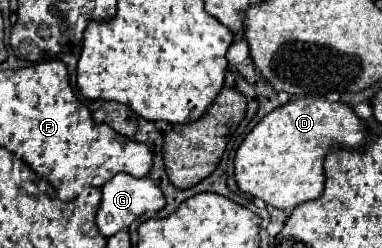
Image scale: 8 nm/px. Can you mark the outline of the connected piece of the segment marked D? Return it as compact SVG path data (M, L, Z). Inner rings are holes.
M298 97L288 101L286 105L270 111L240 143L236 157L234 157L234 177L240 191L262 199L266 205L284 209L286 213L292 211L296 205L320 197L324 189L324 155L332 147L360 147L364 145L364 125L362 119L352 111L346 103L332 103L324 97Z

